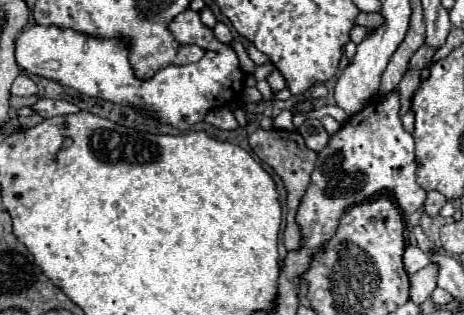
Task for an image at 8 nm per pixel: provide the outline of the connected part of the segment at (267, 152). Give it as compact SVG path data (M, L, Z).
M256 129L250 139L248 139L252 151L264 161L268 163L284 181L286 185L286 191L288 191L288 215L286 215L286 229L284 229L284 245L288 251L292 249L300 249L300 241L302 241L302 233L300 233L300 227L296 223L296 211L298 211L298 205L310 185L310 175L312 175L312 169L314 169L314 163L316 163L316 153L310 151L306 145L304 145L304 139L298 131L282 131L282 129Z

